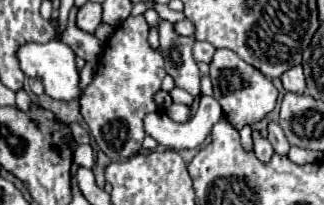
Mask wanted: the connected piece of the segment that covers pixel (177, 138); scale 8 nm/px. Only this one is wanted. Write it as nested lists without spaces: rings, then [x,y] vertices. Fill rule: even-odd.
[[[211,96],[199,102],[199,108],[191,122],[173,122],[165,112],[145,116],[145,132],[155,138],[161,146],[171,150],[193,150],[199,148],[209,136],[213,124],[223,118],[219,102]]]

